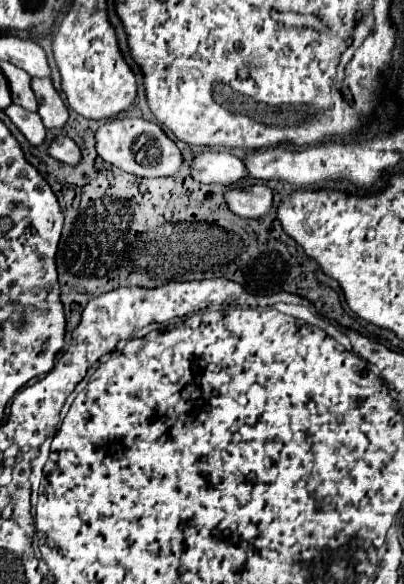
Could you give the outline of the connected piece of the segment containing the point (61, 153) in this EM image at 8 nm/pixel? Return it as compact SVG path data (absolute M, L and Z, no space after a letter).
M57 136L49 146L49 154L71 166L77 166L81 160L81 150L69 136Z

